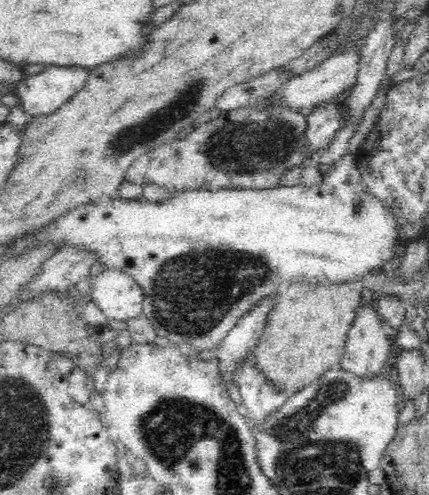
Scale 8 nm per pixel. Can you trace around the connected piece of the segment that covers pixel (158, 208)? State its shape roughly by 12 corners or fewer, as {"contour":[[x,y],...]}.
{"contour":[[348,153],[319,185],[110,198],[49,243],[133,275],[172,345],[395,257]]}

